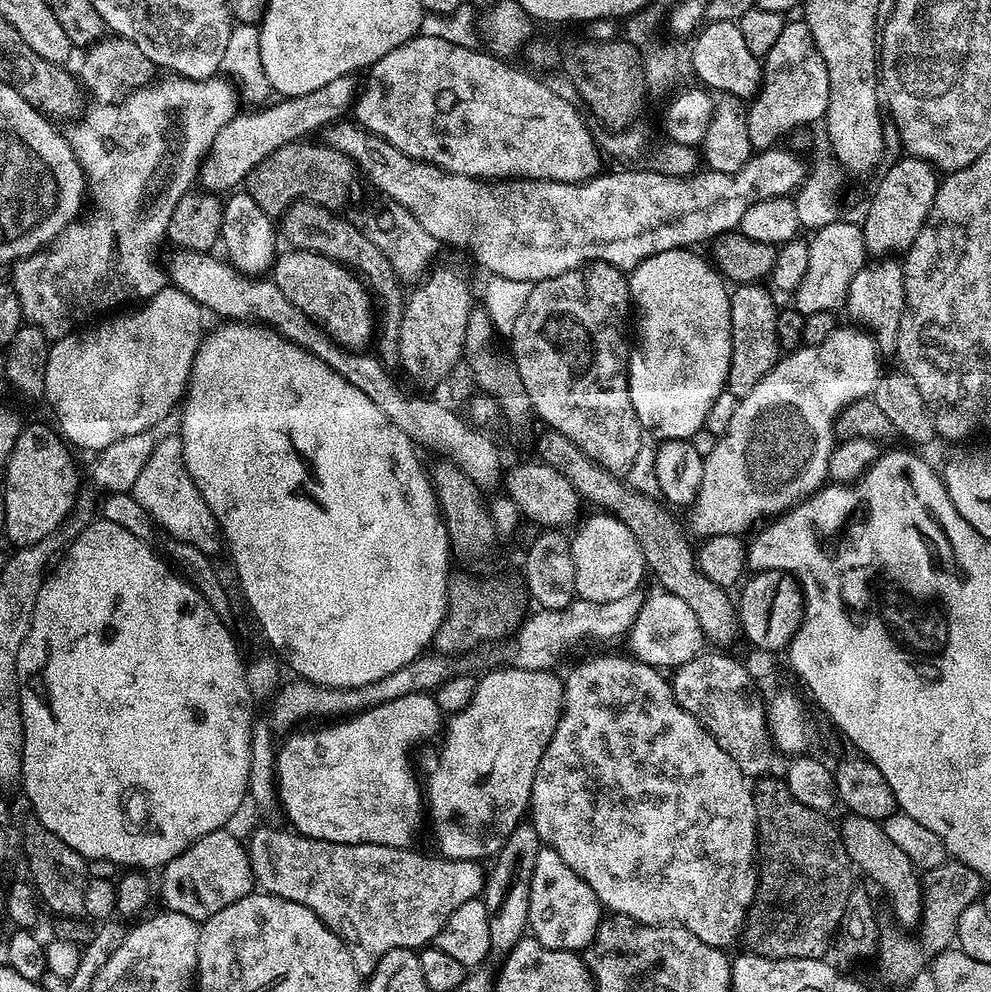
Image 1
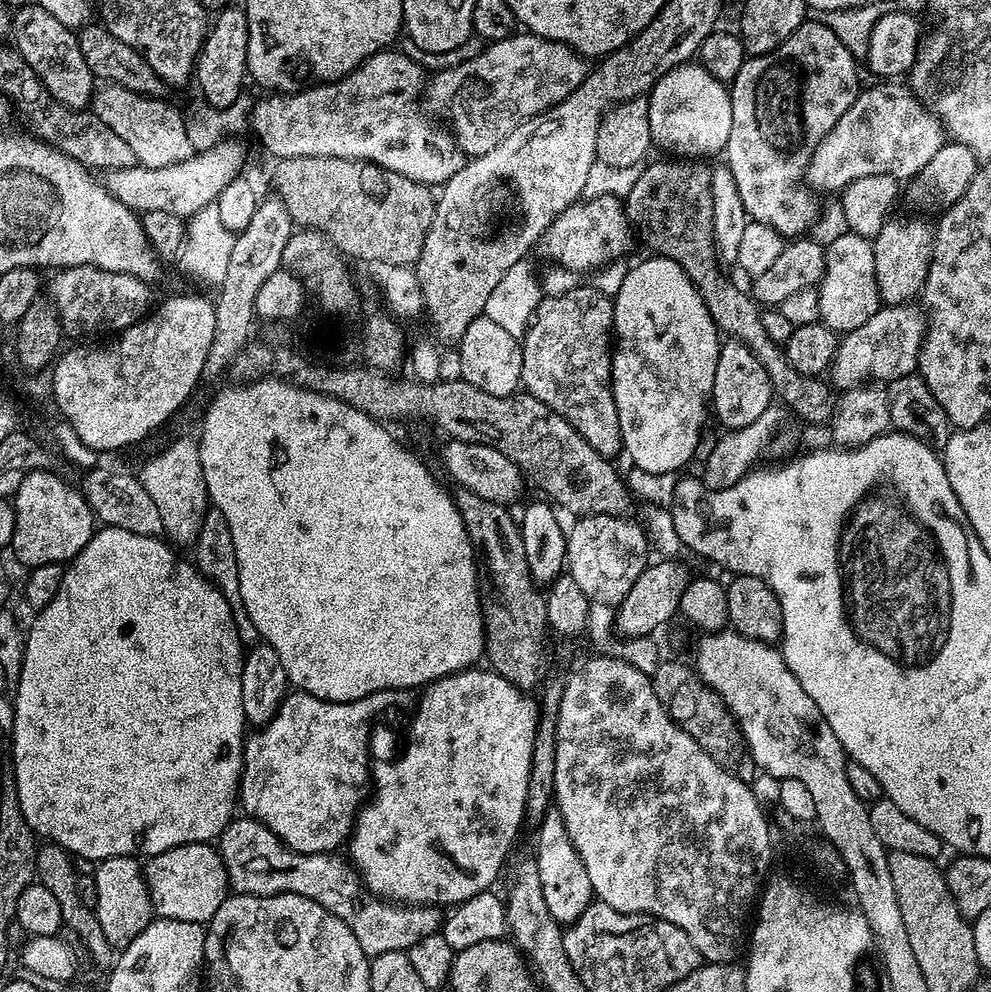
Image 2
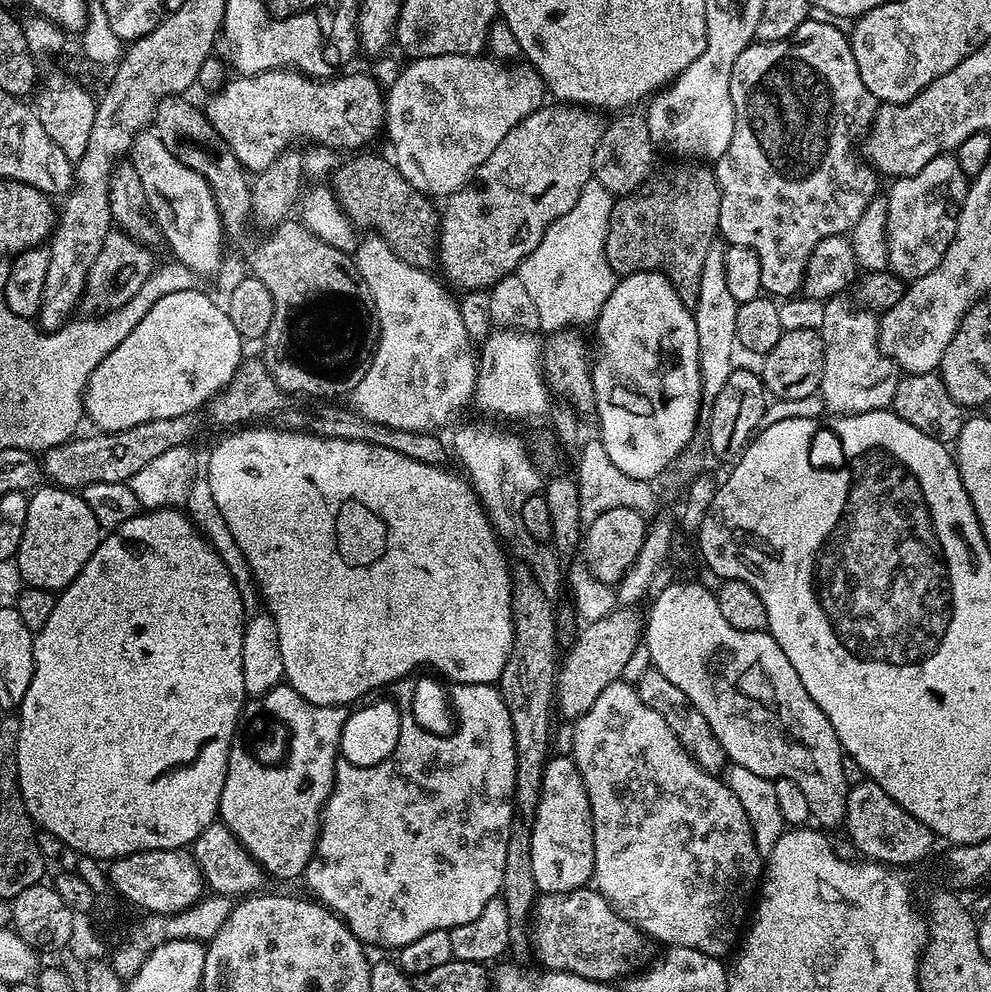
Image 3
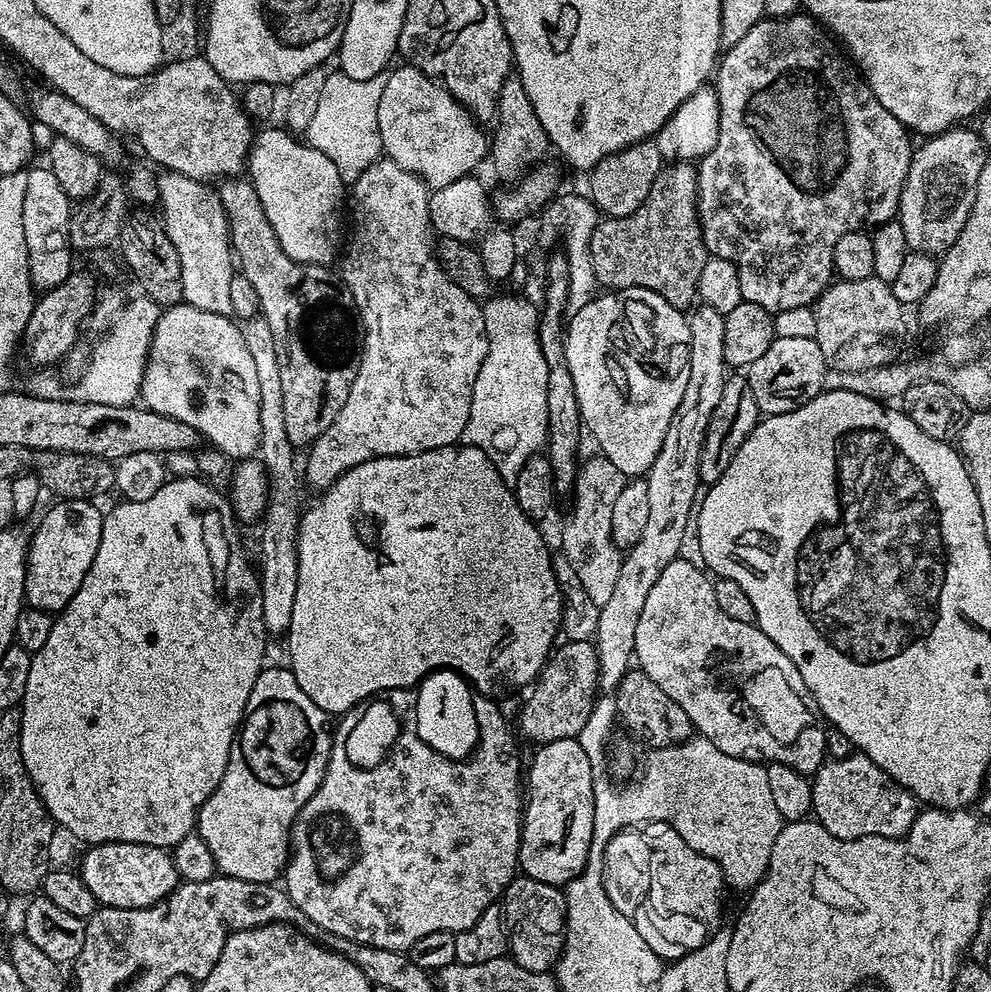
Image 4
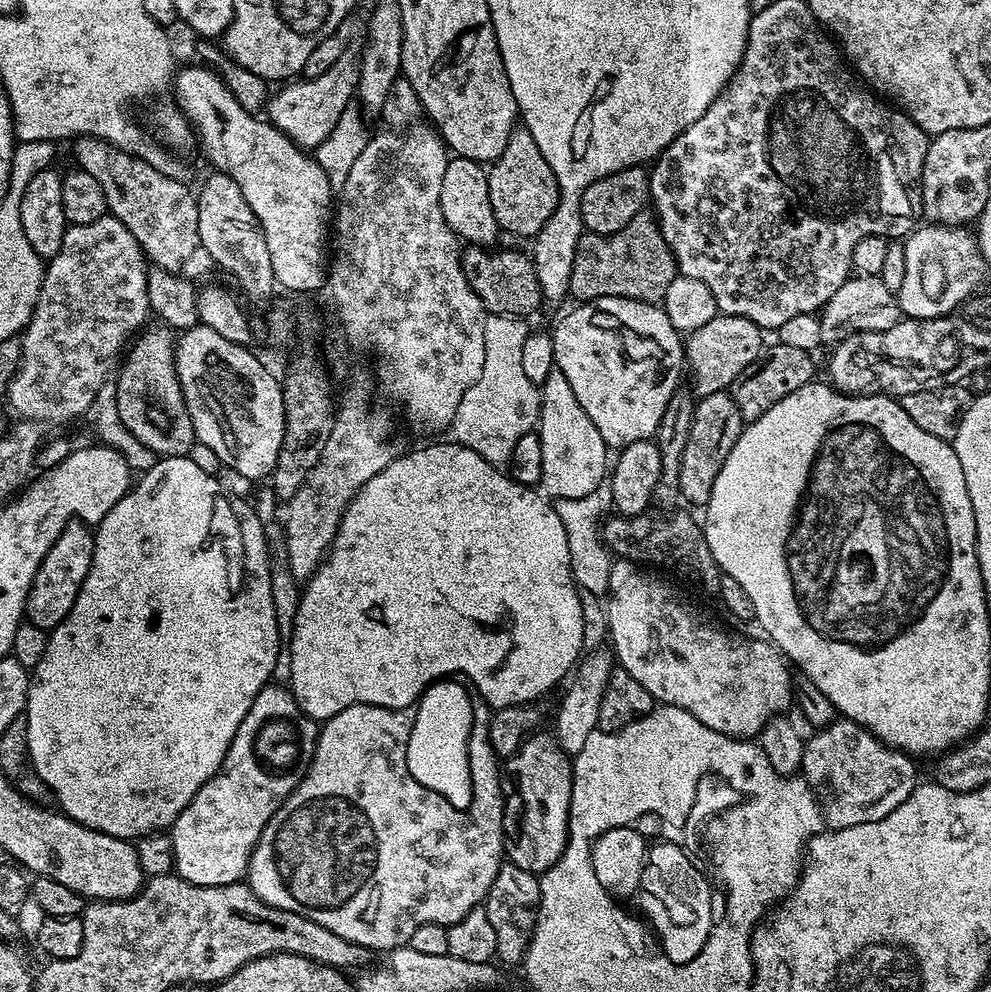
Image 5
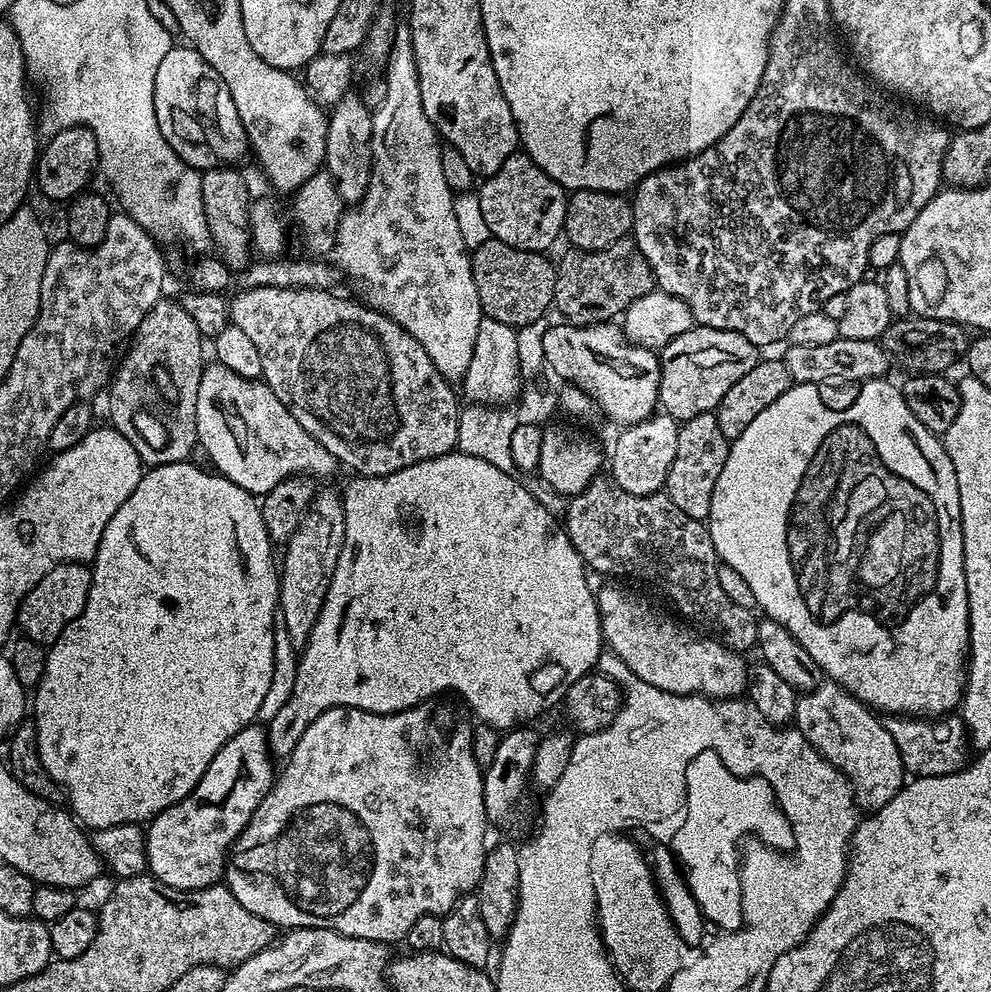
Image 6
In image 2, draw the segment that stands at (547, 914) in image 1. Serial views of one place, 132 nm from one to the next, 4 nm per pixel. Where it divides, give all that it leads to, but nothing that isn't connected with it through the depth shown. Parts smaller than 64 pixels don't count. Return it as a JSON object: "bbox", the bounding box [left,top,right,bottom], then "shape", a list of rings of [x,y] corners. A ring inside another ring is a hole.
{"bbox":[534,810,594,926],"shape":[[[549,810],[535,832],[534,855],[538,862],[538,878],[542,878],[546,906],[562,926],[574,924],[594,900],[590,874],[586,874],[586,866],[582,866],[582,858],[578,858],[578,850],[574,850],[574,842],[570,842],[570,834],[566,834],[566,826],[559,812]]]}

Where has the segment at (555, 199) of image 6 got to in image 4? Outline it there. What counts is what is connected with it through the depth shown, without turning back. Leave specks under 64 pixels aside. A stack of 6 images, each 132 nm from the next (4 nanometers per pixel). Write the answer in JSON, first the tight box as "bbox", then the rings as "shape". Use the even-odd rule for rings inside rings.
{"bbox":[490,74,550,182],"shape":[[[515,74],[502,82],[496,103],[495,124],[496,133],[492,132],[490,136],[490,164],[492,160],[498,179],[515,182],[533,166],[539,165],[545,159],[544,154],[550,150],[548,135],[546,130],[542,130],[542,122],[538,122],[538,114],[534,114],[534,106],[530,106],[526,86],[522,86],[520,77]]]}

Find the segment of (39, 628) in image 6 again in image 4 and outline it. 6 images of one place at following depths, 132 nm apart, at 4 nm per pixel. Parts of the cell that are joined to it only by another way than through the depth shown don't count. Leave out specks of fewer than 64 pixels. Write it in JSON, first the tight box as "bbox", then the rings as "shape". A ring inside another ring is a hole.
{"bbox":[24,499,105,614],"shape":[[[91,499],[55,501],[56,505],[45,514],[31,533],[28,542],[28,561],[24,579],[24,599],[27,607],[58,614],[78,594],[94,554],[98,554],[98,542],[102,542],[102,526],[105,513],[95,508]]]}

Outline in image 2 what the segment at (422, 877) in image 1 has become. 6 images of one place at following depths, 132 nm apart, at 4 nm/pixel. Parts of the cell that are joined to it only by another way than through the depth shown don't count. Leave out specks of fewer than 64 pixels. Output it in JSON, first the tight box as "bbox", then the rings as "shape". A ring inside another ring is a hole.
{"bbox":[218,818,442,958],"shape":[[[234,818],[218,837],[218,851],[228,875],[228,886],[242,896],[277,896],[293,892],[318,902],[330,914],[342,918],[358,938],[358,946],[371,958],[387,952],[402,952],[418,938],[441,931],[442,912],[436,906],[409,906],[373,896],[360,878],[359,872],[343,855],[319,852],[292,852],[265,824],[251,818]]]}

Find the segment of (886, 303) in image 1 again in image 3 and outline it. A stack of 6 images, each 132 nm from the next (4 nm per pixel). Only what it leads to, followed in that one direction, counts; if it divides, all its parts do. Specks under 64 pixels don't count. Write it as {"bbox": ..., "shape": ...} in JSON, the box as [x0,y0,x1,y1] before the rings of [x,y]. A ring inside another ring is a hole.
{"bbox":[886,154,969,282],"shape":[[[942,154],[926,162],[926,166],[918,170],[918,174],[902,176],[891,181],[892,189],[886,192],[888,202],[886,234],[888,235],[888,268],[894,275],[905,282],[911,282],[930,274],[930,270],[934,270],[934,266],[942,262],[954,238],[954,230],[958,230],[958,214],[962,210],[962,202],[968,193],[969,183],[969,177],[964,175],[962,166],[952,154]]]}

